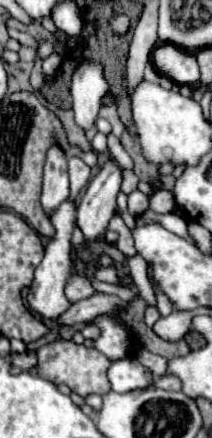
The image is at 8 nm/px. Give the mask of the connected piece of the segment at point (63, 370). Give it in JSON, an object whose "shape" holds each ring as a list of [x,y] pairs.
{"shape":[[[58,340],[42,346],[38,350],[38,374],[54,384],[66,384],[72,392],[80,394],[82,398],[88,394],[106,394],[110,392],[110,382],[106,378],[106,370],[112,362],[94,348],[84,344],[74,344],[72,340]]]}

